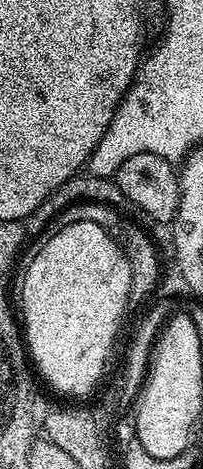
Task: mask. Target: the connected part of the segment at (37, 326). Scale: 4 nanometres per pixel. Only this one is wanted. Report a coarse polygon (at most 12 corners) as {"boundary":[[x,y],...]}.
{"boundary":[[69,224],[23,274],[38,377],[83,398],[132,301],[101,224]]}

